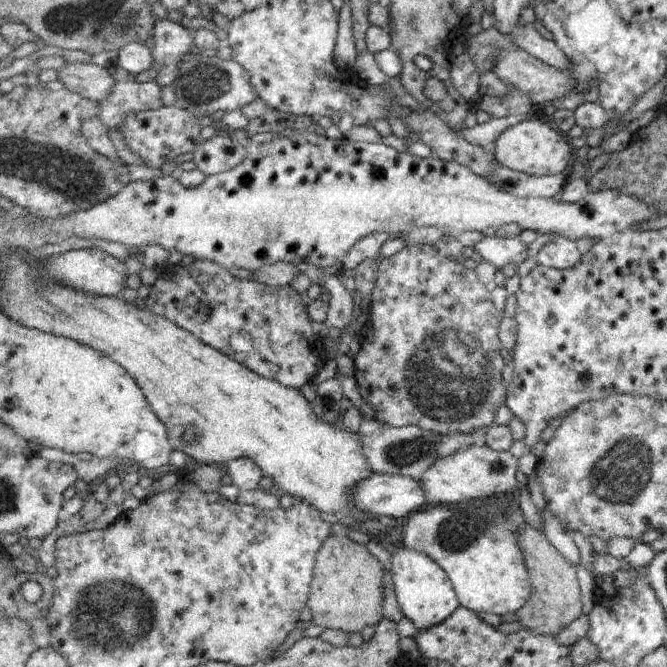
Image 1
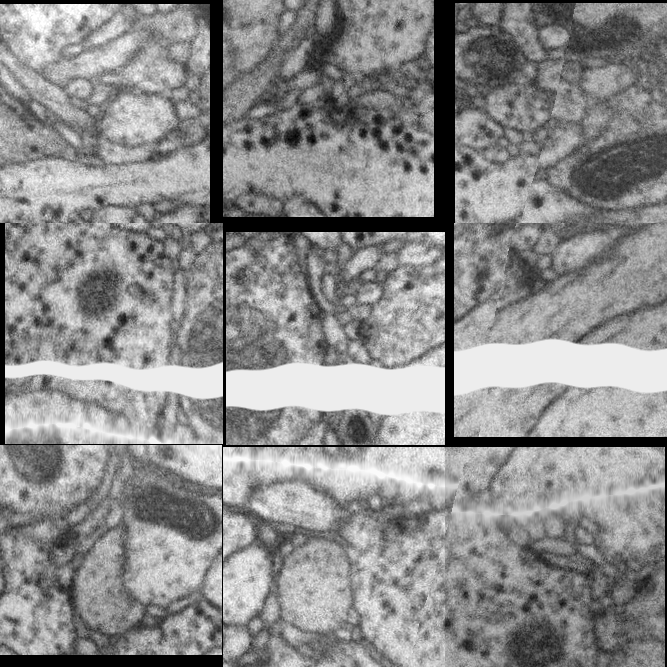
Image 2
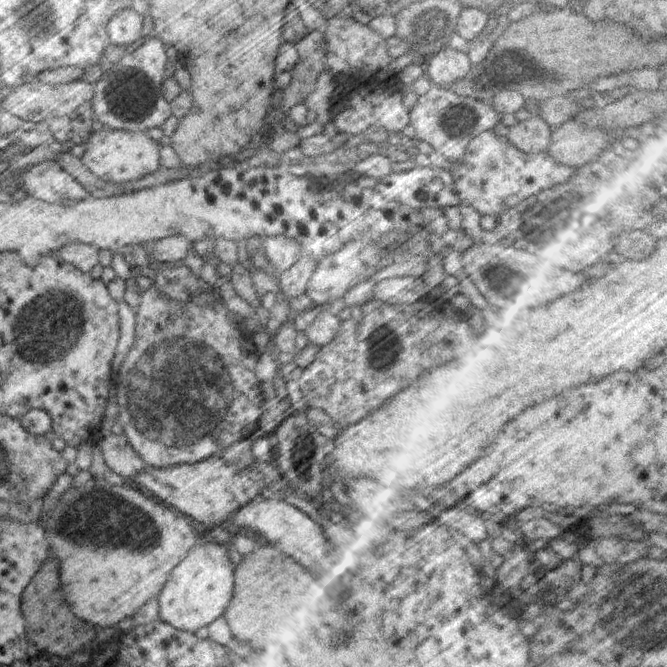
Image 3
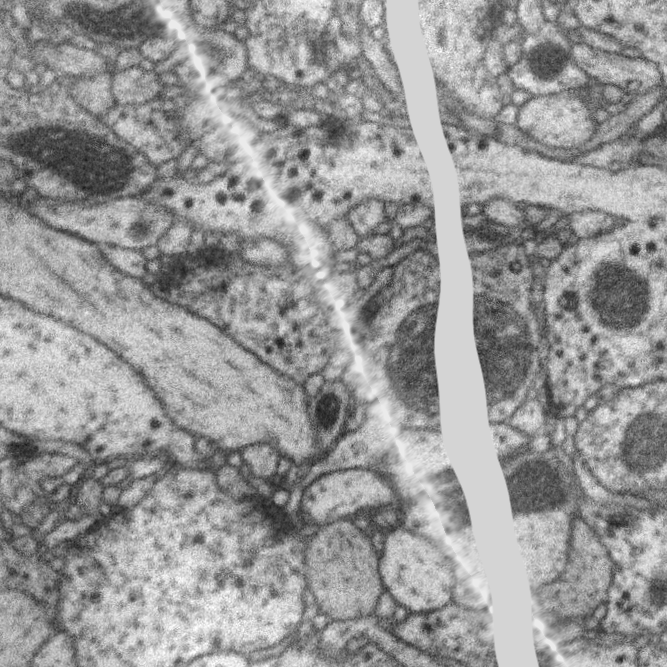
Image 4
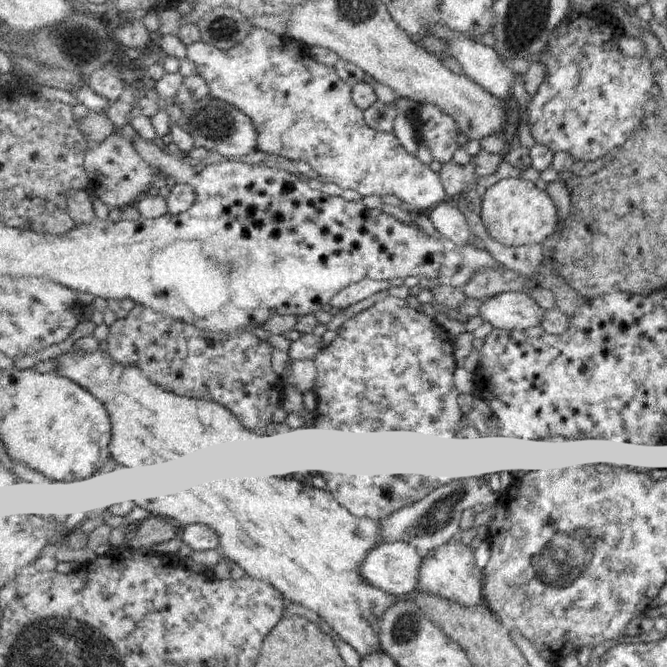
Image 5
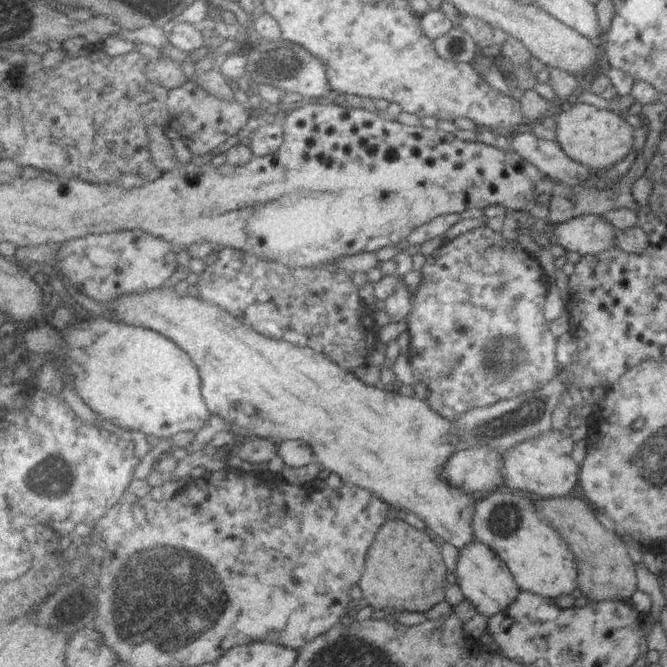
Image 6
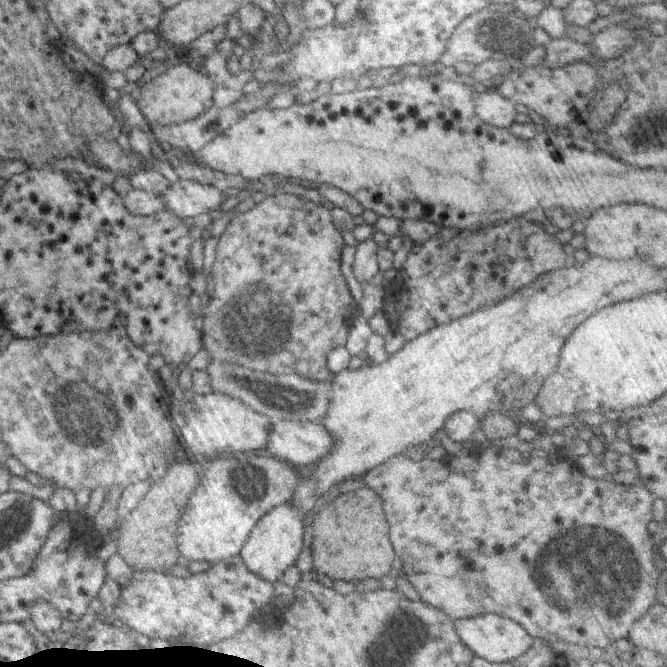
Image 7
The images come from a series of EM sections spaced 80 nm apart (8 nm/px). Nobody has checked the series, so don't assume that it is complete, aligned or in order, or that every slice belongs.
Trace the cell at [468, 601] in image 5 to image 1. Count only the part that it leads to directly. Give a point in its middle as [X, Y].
[477, 472]

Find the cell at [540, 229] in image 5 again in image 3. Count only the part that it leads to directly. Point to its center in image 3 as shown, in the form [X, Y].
[113, 156]

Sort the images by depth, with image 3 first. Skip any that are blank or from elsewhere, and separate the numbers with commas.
3, 4, 2, 1, 7, 6, 5

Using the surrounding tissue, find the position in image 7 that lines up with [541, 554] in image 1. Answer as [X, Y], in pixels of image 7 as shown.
[160, 499]

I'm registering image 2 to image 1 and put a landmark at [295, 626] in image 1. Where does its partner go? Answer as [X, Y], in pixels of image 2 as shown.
[364, 630]

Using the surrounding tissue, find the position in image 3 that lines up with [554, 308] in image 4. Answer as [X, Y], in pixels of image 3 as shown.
[106, 344]

